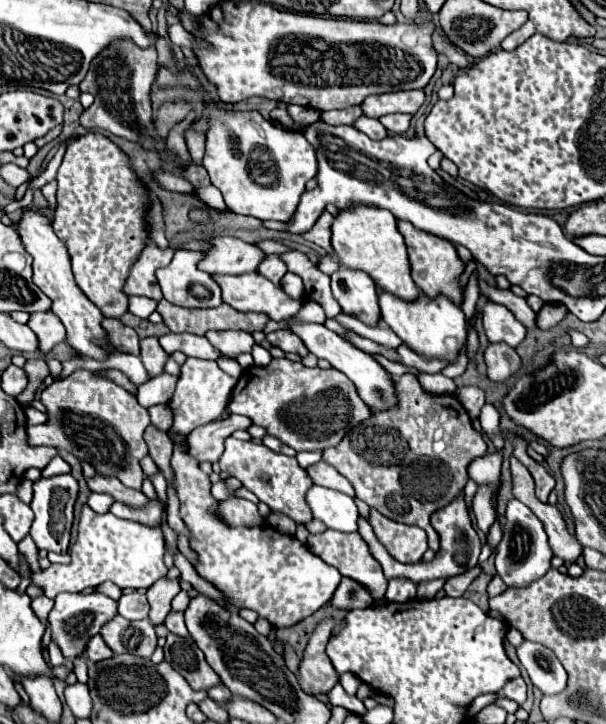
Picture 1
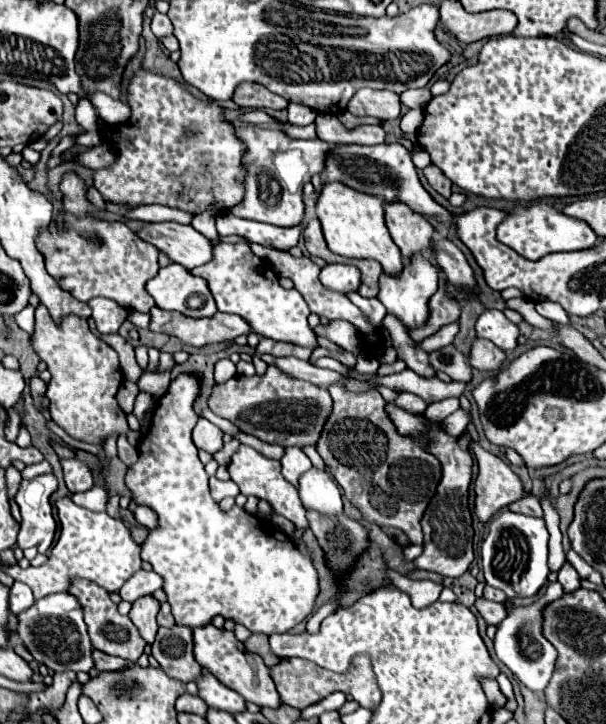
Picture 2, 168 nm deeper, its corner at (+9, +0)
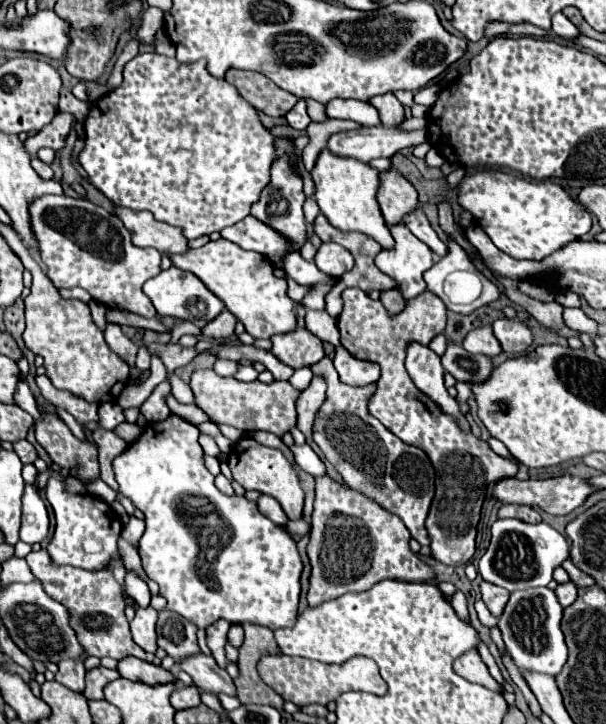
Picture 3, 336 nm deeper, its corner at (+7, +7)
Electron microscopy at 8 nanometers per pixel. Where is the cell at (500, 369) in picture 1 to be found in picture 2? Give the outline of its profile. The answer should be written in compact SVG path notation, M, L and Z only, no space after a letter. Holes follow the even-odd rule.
M475 338L469 352L469 364L477 370L499 370L505 360L505 352L501 352L493 342Z

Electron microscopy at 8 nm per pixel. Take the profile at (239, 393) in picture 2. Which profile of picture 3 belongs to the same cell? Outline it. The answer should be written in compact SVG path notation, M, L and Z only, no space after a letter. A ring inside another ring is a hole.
M201 369L191 375L191 389L195 393L197 405L213 417L217 425L225 423L241 431L269 431L277 437L283 437L291 427L297 425L297 397L301 395L289 381L261 383L255 381L237 381L235 377L219 377L211 369Z

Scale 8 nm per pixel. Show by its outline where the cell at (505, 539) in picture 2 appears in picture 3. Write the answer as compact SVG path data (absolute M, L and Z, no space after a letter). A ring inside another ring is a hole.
M497 519L491 525L491 543L479 559L479 573L485 581L507 591L521 591L531 587L547 587L553 579L553 569L569 557L565 537L545 521L525 523L517 519Z

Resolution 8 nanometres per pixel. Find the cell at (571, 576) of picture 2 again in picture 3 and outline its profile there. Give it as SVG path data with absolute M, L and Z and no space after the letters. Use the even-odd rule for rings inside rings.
M571 581L561 583L561 585L557 585L555 593L557 593L559 603L561 603L563 607L567 607L567 605L571 605L571 603L577 599L577 585L571 585Z

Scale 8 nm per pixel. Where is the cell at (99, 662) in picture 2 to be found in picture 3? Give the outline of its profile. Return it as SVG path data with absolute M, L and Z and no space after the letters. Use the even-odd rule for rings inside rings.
M123 657L117 661L117 671L121 673L121 677L131 679L131 681L143 681L149 685L161 683L161 681L175 681L175 677L165 671L159 665L135 659L135 657Z

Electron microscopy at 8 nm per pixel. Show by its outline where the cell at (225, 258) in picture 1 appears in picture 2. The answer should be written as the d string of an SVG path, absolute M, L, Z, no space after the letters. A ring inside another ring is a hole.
M159 222L145 224L135 234L141 240L153 244L171 262L181 264L187 270L209 262L209 256L213 254L213 244L193 226L183 226L177 222Z

